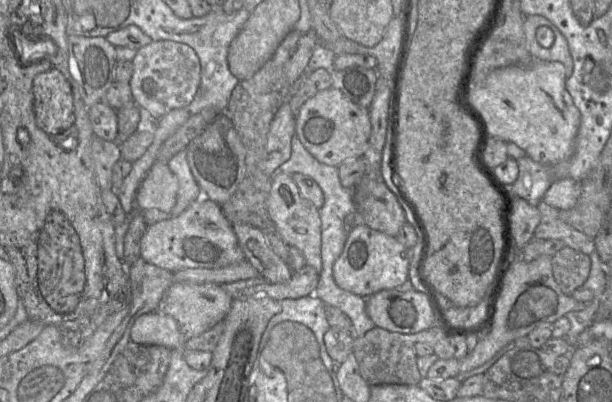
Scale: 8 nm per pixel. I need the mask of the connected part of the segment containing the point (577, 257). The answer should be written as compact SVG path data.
M564 247L552 257L553 277L566 295L571 295L588 279L591 270L589 255Z

